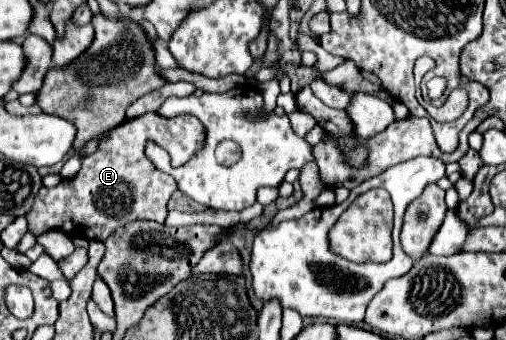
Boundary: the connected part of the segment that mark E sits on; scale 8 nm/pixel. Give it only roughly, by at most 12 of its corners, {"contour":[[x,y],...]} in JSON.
{"contour":[[151,115],[121,123],[25,215],[105,241],[163,225],[177,183],[147,159]]}

